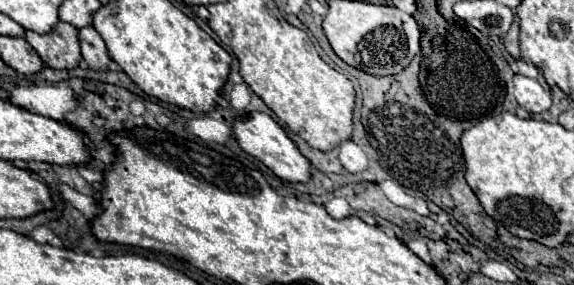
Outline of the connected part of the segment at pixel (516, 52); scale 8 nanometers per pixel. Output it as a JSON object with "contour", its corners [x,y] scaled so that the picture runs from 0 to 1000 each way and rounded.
{"contour":[[[895,63],[882,133],[878,133],[878,161],[882,175],[895,196],[895,204],[906,204],[906,168],[902,168],[902,119],[906,119],[906,98],[902,98],[902,63]]]}

